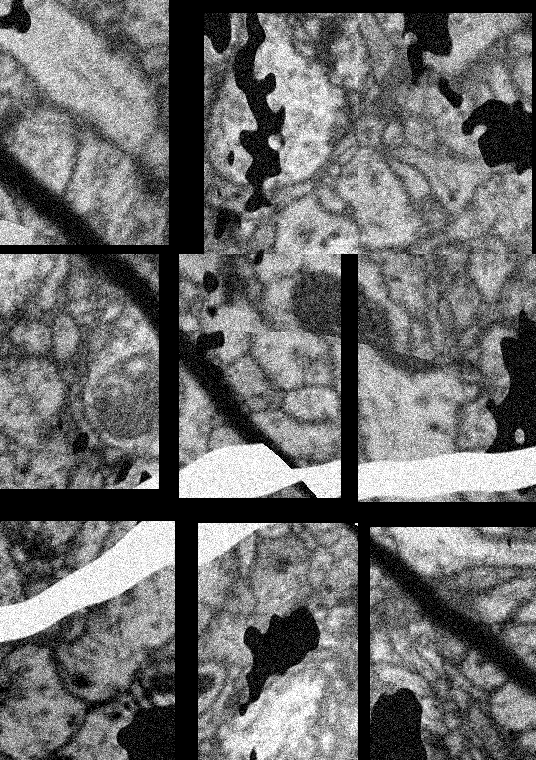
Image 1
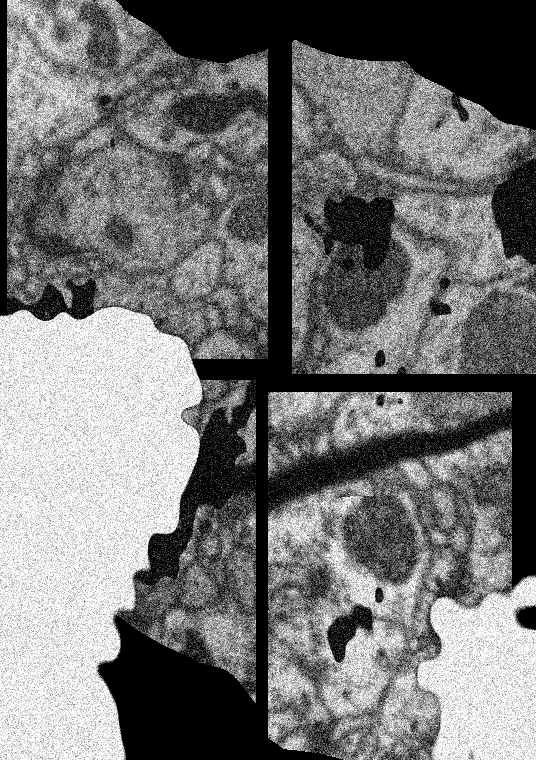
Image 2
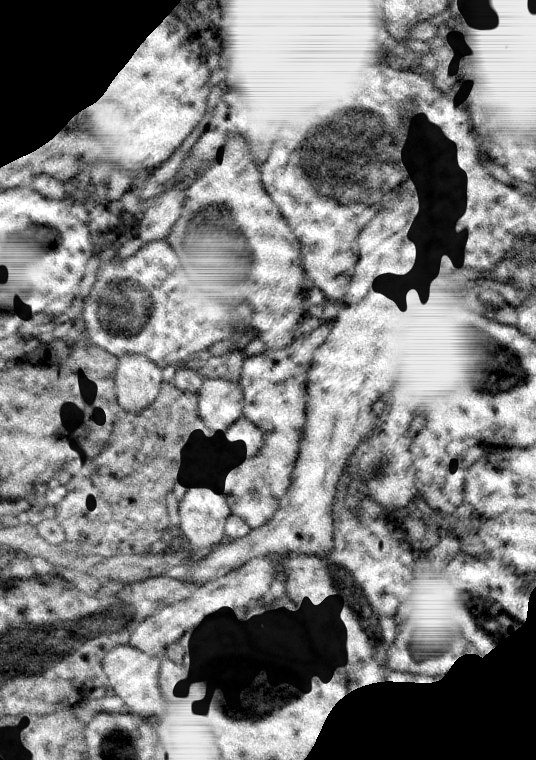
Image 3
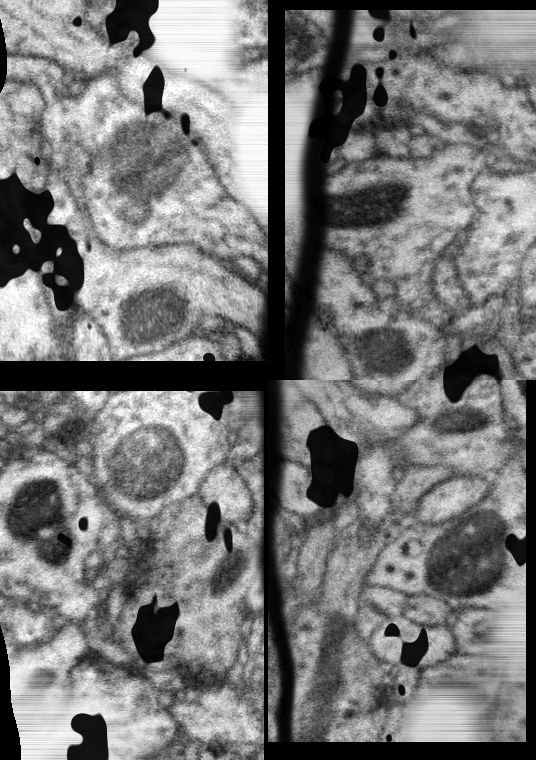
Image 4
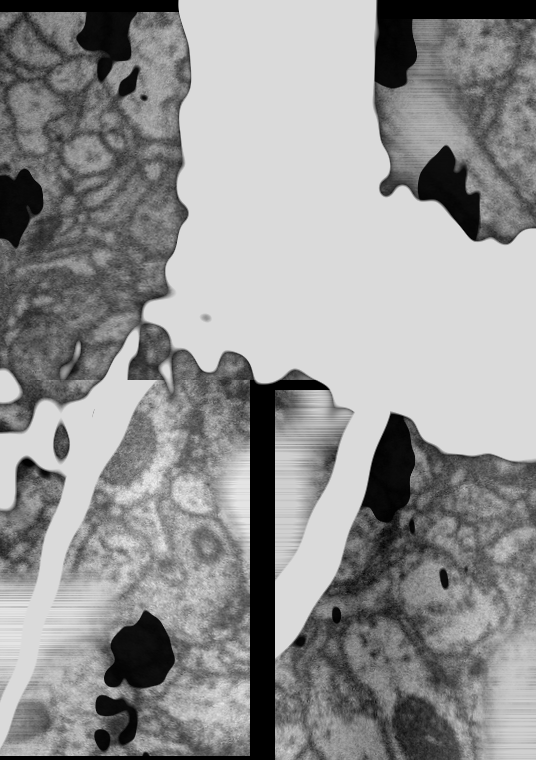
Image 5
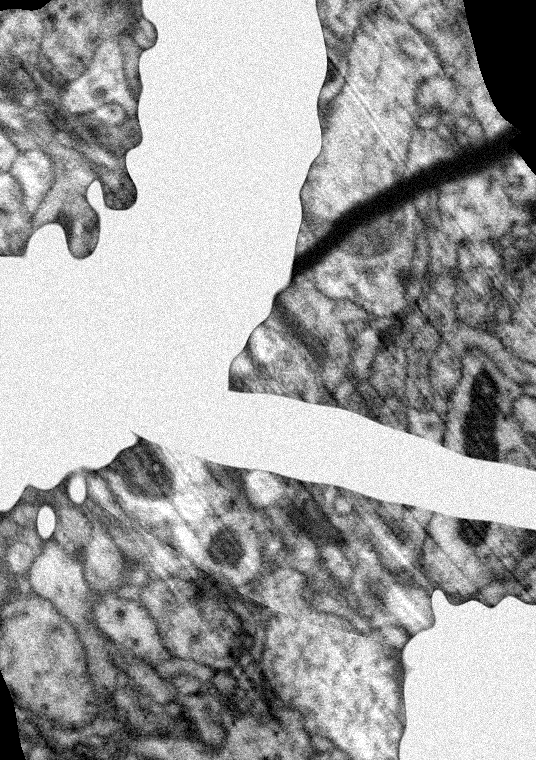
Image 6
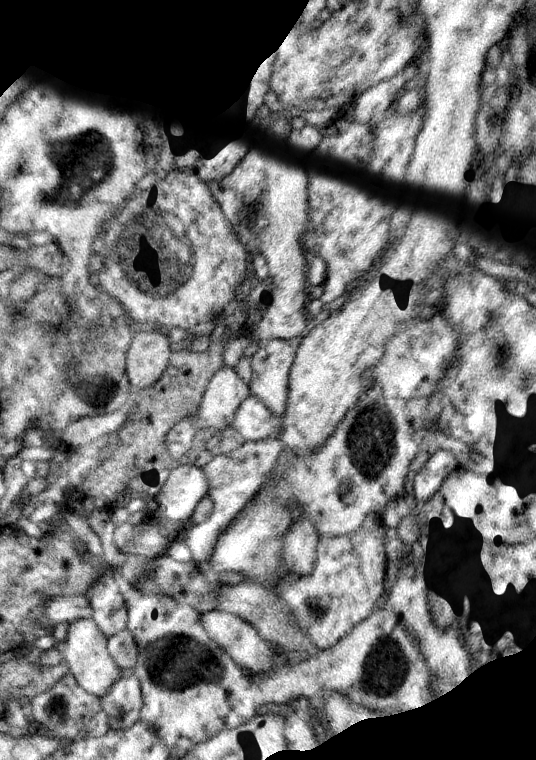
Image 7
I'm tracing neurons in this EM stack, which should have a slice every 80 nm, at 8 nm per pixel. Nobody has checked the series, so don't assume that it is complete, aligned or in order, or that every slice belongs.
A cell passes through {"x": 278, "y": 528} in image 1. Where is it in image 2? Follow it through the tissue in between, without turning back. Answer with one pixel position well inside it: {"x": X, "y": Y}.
{"x": 198, "y": 274}

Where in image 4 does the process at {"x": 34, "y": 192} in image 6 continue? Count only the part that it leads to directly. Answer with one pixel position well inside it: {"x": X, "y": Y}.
{"x": 391, "y": 602}

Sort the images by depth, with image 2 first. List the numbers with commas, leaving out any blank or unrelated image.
2, 3, 4, 7, 5, 1, 6

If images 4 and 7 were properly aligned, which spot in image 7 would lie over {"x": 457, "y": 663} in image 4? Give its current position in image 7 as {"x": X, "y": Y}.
{"x": 84, "y": 697}

